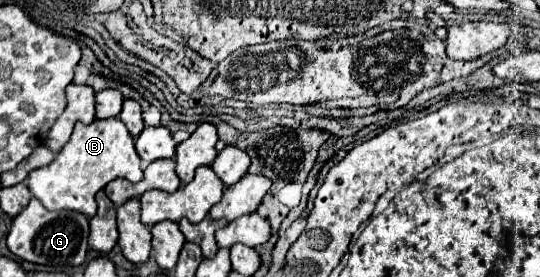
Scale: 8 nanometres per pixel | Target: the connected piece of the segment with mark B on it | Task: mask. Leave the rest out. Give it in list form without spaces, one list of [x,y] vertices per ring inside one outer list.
[[[95,119],[91,125],[77,123],[71,139],[57,153],[55,161],[43,169],[35,169],[27,177],[27,187],[49,211],[69,209],[93,217],[97,213],[97,191],[119,177],[131,183],[143,179],[141,159],[133,147],[133,137],[119,119]]]

